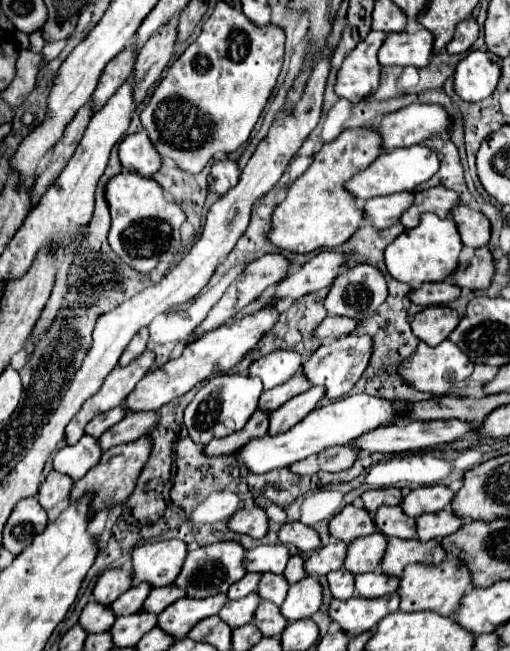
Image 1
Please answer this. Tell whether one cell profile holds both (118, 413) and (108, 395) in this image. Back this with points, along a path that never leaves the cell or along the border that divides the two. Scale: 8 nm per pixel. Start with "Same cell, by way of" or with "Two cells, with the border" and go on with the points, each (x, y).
Two cells, with the border (85, 434), (86, 425), (96, 415), (99, 415), (101, 412), (106, 412), (107, 410), (113, 409), (115, 406), (125, 404)

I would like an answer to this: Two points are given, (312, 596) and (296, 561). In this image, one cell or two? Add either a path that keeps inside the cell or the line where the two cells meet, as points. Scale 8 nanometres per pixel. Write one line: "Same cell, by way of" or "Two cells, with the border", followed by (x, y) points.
Two cells, with the border (291, 584), (301, 581), (302, 579), (304, 579), (304, 577), (307, 577), (307, 575)

